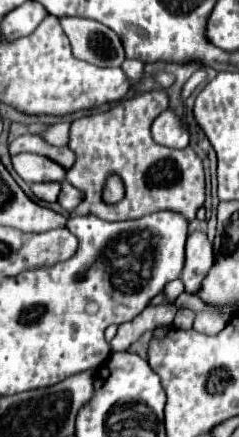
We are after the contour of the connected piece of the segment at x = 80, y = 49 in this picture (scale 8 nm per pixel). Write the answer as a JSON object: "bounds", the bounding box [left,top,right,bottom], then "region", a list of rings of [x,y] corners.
{"bounds":[61,18,125,66],"region":[[[61,18],[61,26],[75,58],[93,66],[123,64],[125,52],[119,36],[111,28],[87,18]]]}

